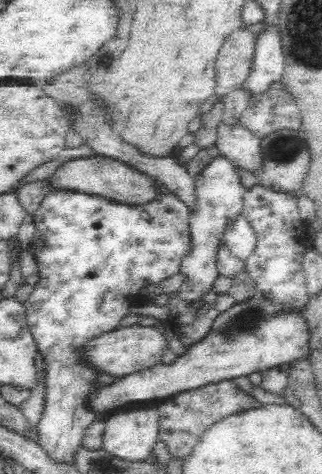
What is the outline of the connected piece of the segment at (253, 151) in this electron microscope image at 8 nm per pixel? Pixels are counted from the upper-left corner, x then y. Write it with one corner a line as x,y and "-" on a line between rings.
222,117
215,121
213,127
215,127
213,146
219,155
225,157
232,165
241,165
255,171
261,160
259,137
239,121
226,122

